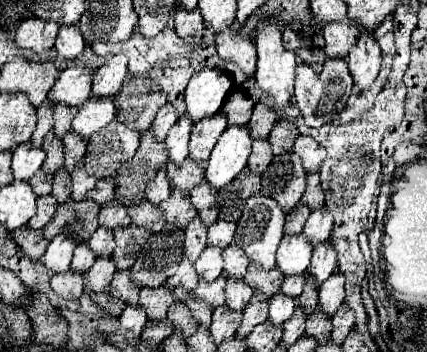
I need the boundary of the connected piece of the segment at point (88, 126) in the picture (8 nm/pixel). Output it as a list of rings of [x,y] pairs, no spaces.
[[[91,95],[87,103],[83,103],[83,107],[79,109],[77,117],[73,119],[73,131],[89,139],[91,133],[103,129],[115,115],[117,109],[111,99],[95,99],[95,95]]]

